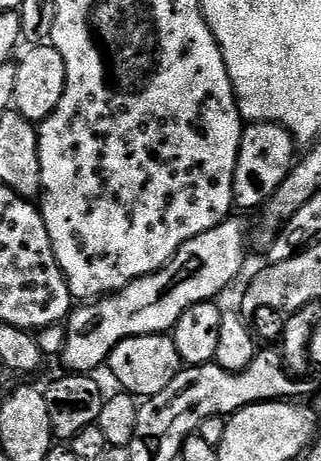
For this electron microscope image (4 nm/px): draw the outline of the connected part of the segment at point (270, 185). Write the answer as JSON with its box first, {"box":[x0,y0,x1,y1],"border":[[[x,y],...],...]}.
{"box":[233,122,297,211],"border":[[[253,122],[244,125],[237,168],[233,176],[234,205],[243,210],[258,211],[281,188],[297,161],[297,143],[284,126],[275,122]]]}

